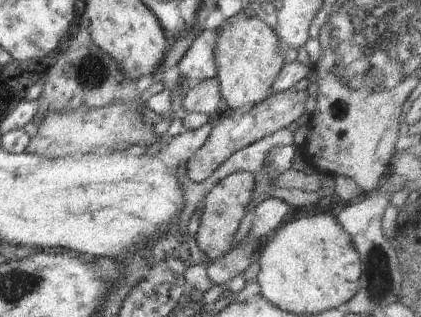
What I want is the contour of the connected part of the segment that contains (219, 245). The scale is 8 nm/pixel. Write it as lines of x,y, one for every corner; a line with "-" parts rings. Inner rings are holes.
234,172
222,178
205,196
202,201
205,206
201,215
201,223
195,235
200,251
206,255
206,260
202,265
206,266
215,262
232,248
238,225
247,213
246,206
254,197
254,193
255,177
248,172

